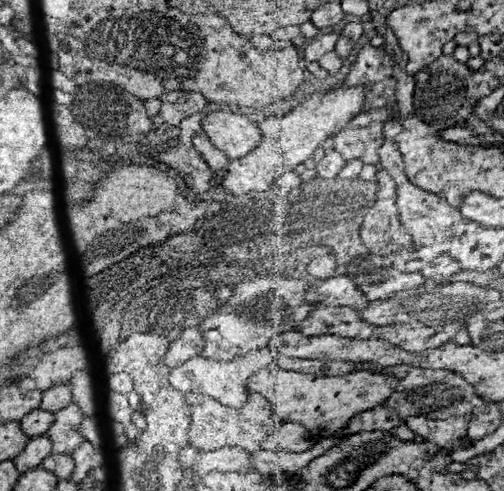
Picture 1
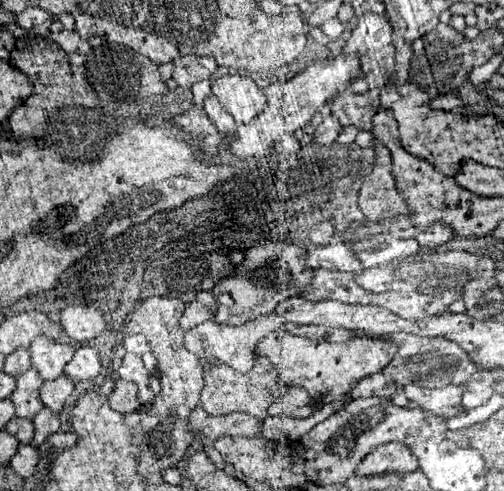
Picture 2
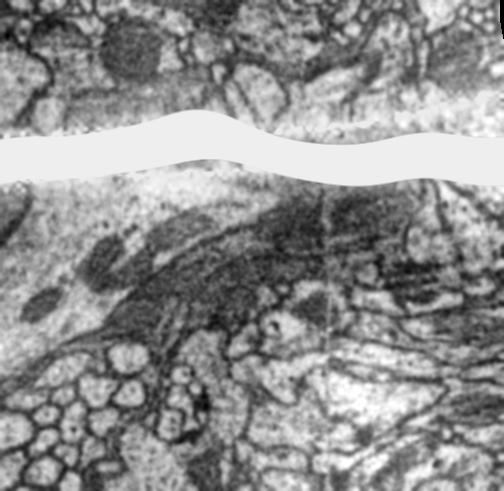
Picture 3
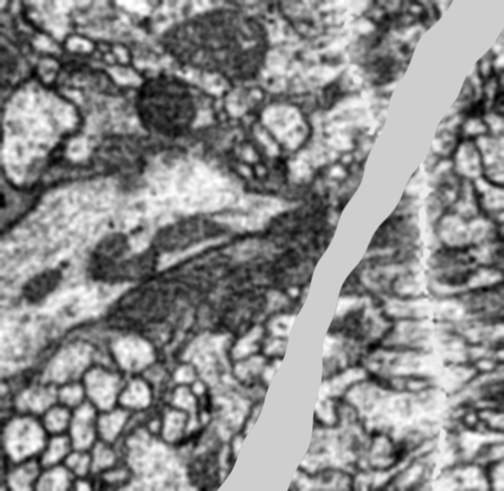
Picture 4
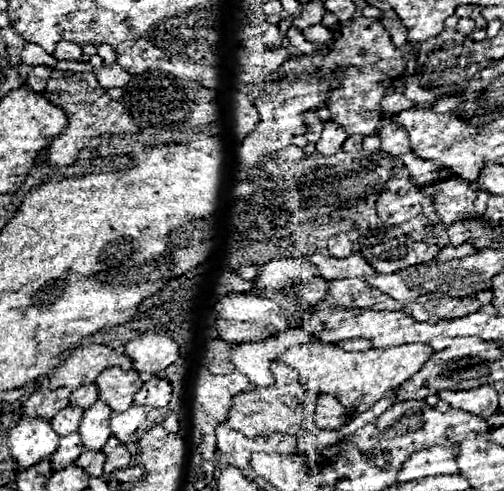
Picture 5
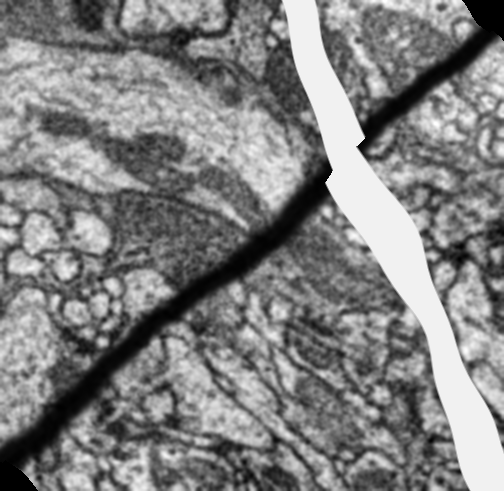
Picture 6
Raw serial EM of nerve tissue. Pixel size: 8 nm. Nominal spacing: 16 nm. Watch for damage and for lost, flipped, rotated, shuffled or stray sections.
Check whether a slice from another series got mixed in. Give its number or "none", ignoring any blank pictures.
none

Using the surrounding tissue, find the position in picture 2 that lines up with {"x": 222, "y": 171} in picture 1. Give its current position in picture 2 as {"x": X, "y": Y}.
{"x": 230, "y": 136}

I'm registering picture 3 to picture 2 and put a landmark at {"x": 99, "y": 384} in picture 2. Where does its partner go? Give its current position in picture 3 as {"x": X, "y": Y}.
{"x": 145, "y": 413}

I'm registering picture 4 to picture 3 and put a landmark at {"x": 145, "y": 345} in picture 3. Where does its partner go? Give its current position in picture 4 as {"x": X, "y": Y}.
{"x": 149, "y": 342}

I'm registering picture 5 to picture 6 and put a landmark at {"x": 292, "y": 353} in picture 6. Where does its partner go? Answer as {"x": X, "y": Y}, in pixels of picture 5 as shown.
{"x": 379, "y": 266}

